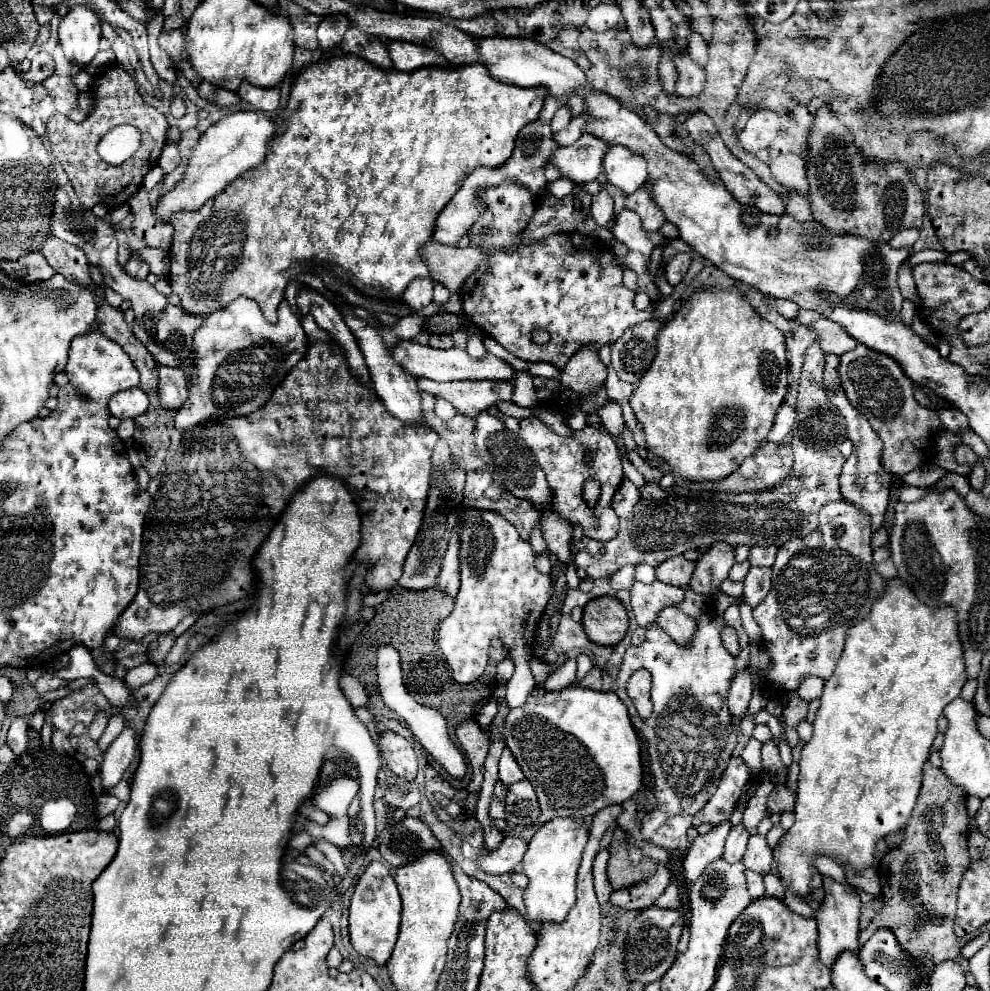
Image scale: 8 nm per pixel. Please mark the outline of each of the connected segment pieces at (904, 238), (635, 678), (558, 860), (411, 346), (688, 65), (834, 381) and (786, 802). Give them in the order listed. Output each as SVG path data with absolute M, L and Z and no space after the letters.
M915 228L913 230L903 230L903 232L895 234L889 240L889 246L893 246L893 248L911 248L917 238L919 238L919 232Z
M637 672L631 676L627 684L627 692L642 718L649 718L653 710L651 701L651 674L649 672Z
M553 818L531 838L523 856L523 874L529 878L523 902L531 922L561 924L577 900L577 870L589 832L579 818Z
M399 340L395 348L391 348L391 356L395 362L403 366L403 370L415 378L429 378L437 382L447 382L447 380L513 380L515 370L501 358L487 354L481 360L469 358L465 350L459 348L449 348L449 350L437 350L431 346L423 346L419 342L411 340Z
M681 56L675 60L675 66L679 70L677 80L677 94L683 98L699 98L705 88L705 72L699 68L689 56Z
M827 354L825 358L827 358L827 364L825 364L825 378L823 378L823 386L825 386L825 388L839 388L839 386L841 386L839 372L837 372L839 356L835 356L835 354Z
M777 784L773 788L773 792L769 794L769 798L767 798L767 806L769 806L771 812L777 812L777 814L781 814L785 810L793 810L795 794L789 792L783 784Z

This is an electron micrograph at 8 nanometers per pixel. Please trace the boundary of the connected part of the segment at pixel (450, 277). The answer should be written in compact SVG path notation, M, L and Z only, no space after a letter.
M431 242L423 248L423 252L429 268L433 270L433 278L443 282L449 292L457 292L471 276L473 268L479 266L479 262L487 262L489 256L483 246L475 244L469 244L465 248L447 248L439 242Z

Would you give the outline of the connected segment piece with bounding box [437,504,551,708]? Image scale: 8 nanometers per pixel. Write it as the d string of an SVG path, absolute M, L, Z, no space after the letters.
M463 504L457 506L459 516L459 536L461 536L461 586L459 594L455 598L453 612L441 622L437 630L437 642L443 650L451 670L453 678L459 684L467 684L471 680L477 680L479 674L483 674L483 666L487 664L487 650L493 640L501 640L509 652L509 658L515 664L513 678L507 682L507 702L511 708L523 706L527 696L531 694L531 688L521 686L521 674L531 674L529 662L533 660L533 644L535 644L535 628L539 626L539 618L545 612L549 592L551 592L551 578L549 574L541 574L535 568L535 556L529 542L521 540L515 526L503 518L503 514L495 514L493 510L479 510L479 508L465 508Z

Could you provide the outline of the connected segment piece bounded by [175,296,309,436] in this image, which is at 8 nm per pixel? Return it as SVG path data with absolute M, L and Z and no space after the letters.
M239 296L233 300L229 306L215 310L211 318L207 318L201 328L195 332L193 338L193 354L195 354L195 372L189 378L189 400L177 410L175 416L175 428L185 436L187 432L195 430L203 422L211 418L235 418L235 416L247 416L257 412L259 408L265 406L267 398L271 398L273 390L283 382L283 378L293 370L295 364L307 354L309 340L305 336L305 330L301 326L301 320L297 314L291 312L291 306L287 300L279 304L279 320L277 324L269 324L259 306L245 298Z

